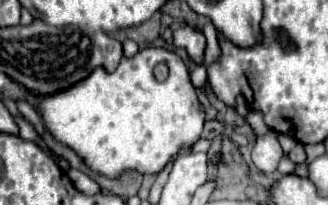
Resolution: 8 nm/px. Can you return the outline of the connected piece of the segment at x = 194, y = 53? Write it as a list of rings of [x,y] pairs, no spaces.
[[[191,26],[179,28],[173,34],[173,44],[175,46],[183,46],[189,54],[189,58],[193,58],[197,64],[203,60],[203,52],[205,52],[205,36],[199,34],[197,30],[193,30]]]

